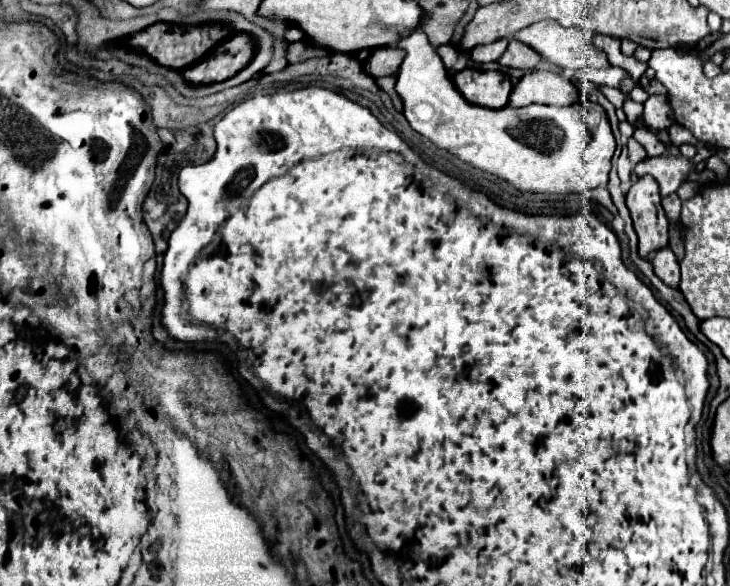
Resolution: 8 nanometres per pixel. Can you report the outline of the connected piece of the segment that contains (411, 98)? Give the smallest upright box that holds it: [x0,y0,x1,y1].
[394,29,616,195]

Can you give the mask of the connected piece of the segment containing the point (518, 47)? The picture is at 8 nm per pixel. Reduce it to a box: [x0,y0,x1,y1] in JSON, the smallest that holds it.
[500,43,540,69]

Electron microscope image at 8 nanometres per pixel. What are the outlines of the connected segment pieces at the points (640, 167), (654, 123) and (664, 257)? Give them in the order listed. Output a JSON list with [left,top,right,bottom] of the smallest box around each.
[[634,155,692,197],[642,95,676,131],[652,247,680,289]]

